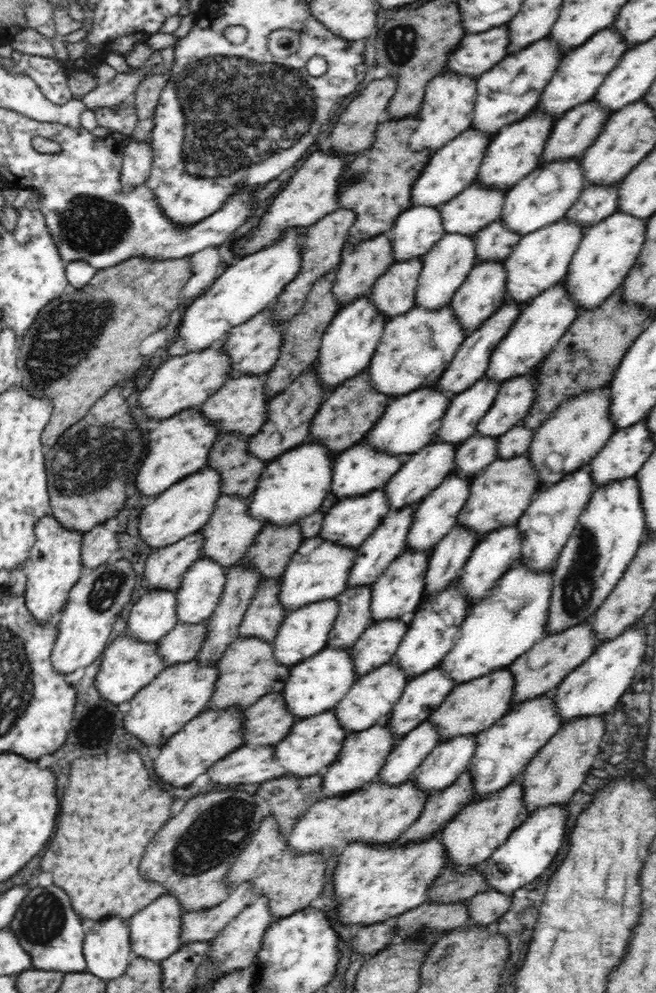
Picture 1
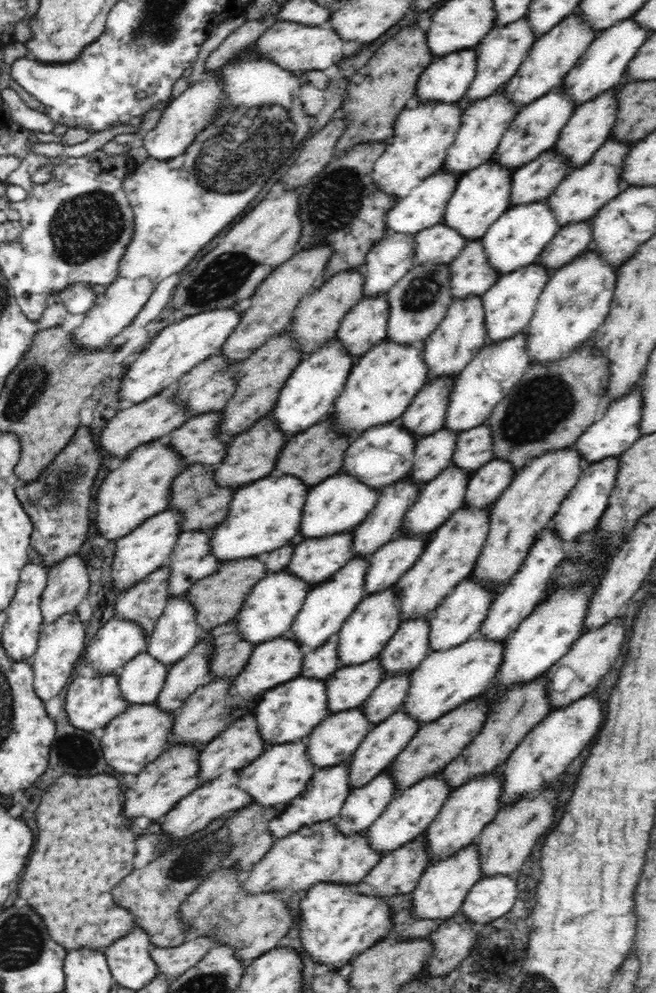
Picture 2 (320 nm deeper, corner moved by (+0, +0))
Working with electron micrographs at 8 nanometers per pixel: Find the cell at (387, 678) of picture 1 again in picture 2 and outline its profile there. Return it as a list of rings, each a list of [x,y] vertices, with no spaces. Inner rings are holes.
[[[363,706],[330,715],[329,718],[324,719],[314,728],[305,740],[309,761],[316,769],[324,768],[324,766],[338,766],[342,762],[349,762],[353,752],[371,731],[372,727],[372,724],[364,715]]]

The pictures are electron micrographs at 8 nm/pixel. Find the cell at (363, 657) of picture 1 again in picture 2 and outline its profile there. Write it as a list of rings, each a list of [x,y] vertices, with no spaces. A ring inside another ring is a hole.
[[[379,656],[364,664],[342,665],[325,680],[331,715],[362,706],[383,678]]]

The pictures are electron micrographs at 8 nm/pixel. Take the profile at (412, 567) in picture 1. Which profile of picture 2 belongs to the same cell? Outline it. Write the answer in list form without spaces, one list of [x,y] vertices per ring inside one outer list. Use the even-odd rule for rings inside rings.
[[[392,588],[366,596],[356,606],[352,615],[344,621],[336,635],[336,638],[338,638],[337,653],[341,664],[343,666],[364,664],[364,662],[379,656],[397,632],[400,624],[400,601],[398,601],[398,597],[396,597]]]

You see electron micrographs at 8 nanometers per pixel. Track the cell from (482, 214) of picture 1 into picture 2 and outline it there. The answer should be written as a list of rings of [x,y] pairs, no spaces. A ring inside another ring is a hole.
[[[443,224],[418,232],[414,238],[415,264],[450,264],[468,244],[462,235]]]

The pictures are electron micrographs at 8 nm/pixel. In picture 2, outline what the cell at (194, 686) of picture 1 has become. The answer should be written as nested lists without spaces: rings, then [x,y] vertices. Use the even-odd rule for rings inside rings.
[[[156,704],[129,705],[127,710],[104,727],[103,756],[116,774],[138,774],[170,747],[169,736],[175,713],[164,713]]]

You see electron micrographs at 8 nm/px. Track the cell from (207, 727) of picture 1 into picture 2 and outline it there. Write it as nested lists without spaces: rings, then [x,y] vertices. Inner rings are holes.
[[[173,744],[156,760],[142,769],[142,774],[136,776],[132,788],[126,790],[124,814],[128,818],[146,816],[150,820],[160,820],[176,806],[177,802],[194,792],[201,785],[199,780],[199,754],[202,746],[193,744]]]

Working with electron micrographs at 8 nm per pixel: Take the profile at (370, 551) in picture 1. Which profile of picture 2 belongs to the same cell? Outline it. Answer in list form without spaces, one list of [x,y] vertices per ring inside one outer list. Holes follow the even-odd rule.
[[[353,556],[341,570],[338,570],[337,574],[316,585],[306,596],[302,610],[298,616],[294,617],[288,633],[288,636],[305,651],[318,649],[330,638],[336,636],[344,621],[352,615],[356,606],[367,596],[364,591],[369,567],[367,560],[368,556]]]

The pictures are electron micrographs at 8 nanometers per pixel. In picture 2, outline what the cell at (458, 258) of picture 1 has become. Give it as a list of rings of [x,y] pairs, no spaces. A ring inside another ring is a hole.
[[[449,264],[415,265],[392,286],[386,297],[389,304],[386,339],[398,344],[425,341],[436,330],[454,300]]]

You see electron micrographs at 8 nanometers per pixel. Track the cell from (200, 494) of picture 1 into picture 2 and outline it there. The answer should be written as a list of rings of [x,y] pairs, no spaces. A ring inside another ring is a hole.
[[[168,508],[160,514],[148,518],[138,528],[134,528],[130,534],[115,541],[116,548],[111,568],[112,587],[116,593],[128,591],[131,587],[145,580],[147,576],[159,570],[160,566],[166,564],[166,560],[169,554],[172,554],[181,533],[181,522],[181,512]]]

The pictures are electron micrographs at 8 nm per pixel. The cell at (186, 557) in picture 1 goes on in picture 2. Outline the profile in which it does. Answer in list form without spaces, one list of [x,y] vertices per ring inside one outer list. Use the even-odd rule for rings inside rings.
[[[164,564],[138,585],[120,593],[116,602],[115,616],[118,619],[135,622],[152,635],[157,620],[162,616],[169,597],[170,567]]]

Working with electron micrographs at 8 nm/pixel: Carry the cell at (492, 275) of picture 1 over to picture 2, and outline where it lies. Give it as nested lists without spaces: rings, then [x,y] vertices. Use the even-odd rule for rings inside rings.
[[[472,294],[466,298],[454,299],[436,330],[423,341],[422,358],[430,371],[430,379],[457,377],[487,342],[485,310],[481,297]]]

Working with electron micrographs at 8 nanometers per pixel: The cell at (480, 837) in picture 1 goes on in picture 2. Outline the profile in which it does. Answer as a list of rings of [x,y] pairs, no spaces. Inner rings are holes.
[[[475,843],[468,844],[462,851],[446,858],[427,865],[422,873],[416,888],[411,892],[413,896],[412,914],[418,920],[439,920],[445,921],[458,914],[461,910],[469,890],[480,879],[483,878],[480,870],[478,847]]]

